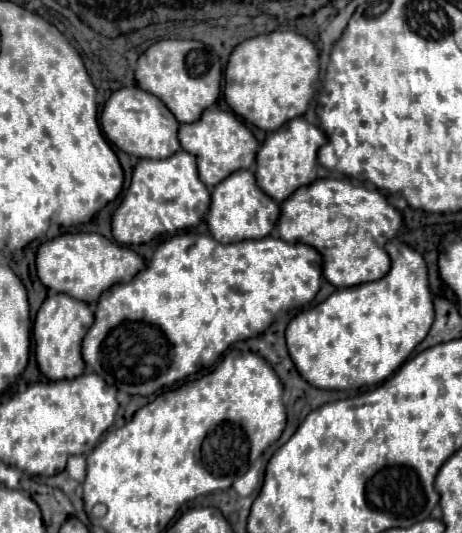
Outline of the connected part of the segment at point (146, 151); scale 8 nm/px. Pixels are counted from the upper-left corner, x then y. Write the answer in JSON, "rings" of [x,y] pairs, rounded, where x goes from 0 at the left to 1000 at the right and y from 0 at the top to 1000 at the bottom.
{"rings":[[[281,161],[242,173],[221,203],[216,233],[229,259],[251,270],[264,285],[294,296],[364,296],[390,281],[385,266],[385,225],[351,195],[346,184],[320,176],[307,165]]]}

